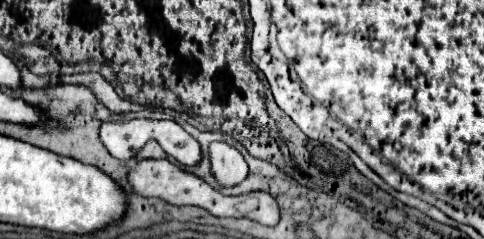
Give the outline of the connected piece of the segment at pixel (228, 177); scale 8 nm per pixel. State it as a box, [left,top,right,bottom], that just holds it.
[208,142,248,186]

